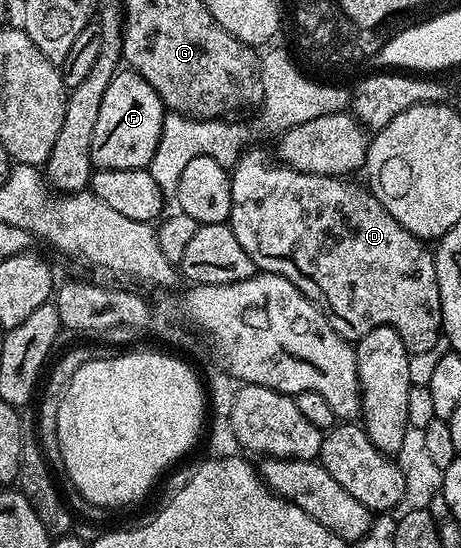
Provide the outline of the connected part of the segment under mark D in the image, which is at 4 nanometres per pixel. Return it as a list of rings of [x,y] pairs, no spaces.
[[[247,152],[238,158],[232,169],[230,178],[230,194],[232,195],[232,207],[230,208],[229,227],[240,239],[240,247],[248,251],[248,259],[252,259],[255,270],[264,273],[275,273],[288,283],[301,291],[312,304],[328,319],[332,326],[341,337],[347,341],[356,343],[361,337],[367,336],[368,331],[372,331],[381,325],[392,327],[404,339],[404,347],[409,353],[418,353],[428,351],[436,345],[439,338],[443,336],[442,332],[442,308],[440,307],[440,287],[436,283],[436,267],[434,266],[433,252],[425,249],[423,242],[414,237],[400,224],[393,215],[385,209],[384,206],[374,197],[369,188],[353,185],[353,180],[343,179],[342,177],[327,177],[321,173],[301,173],[289,167],[283,167],[281,164],[269,165],[262,157]]]

